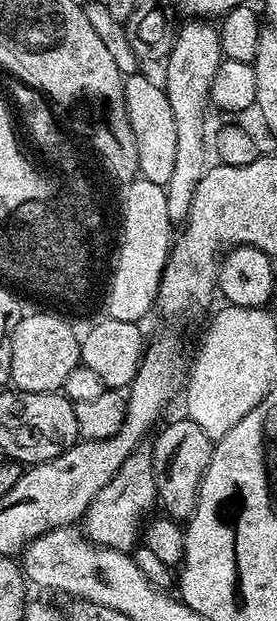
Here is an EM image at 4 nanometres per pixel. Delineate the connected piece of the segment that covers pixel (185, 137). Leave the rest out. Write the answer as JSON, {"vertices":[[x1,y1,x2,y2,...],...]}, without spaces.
{"vertices":[[191,19,178,26,175,45,165,59,167,81,165,92,169,107,173,107,173,121,177,123,177,156,173,163,173,175,165,187,165,204,169,207,169,219,173,223,186,222,193,207,193,195,197,183,206,175,207,162,207,117,203,112,209,109,211,80,217,75,219,65,225,58,219,38,219,30,210,20]]}

